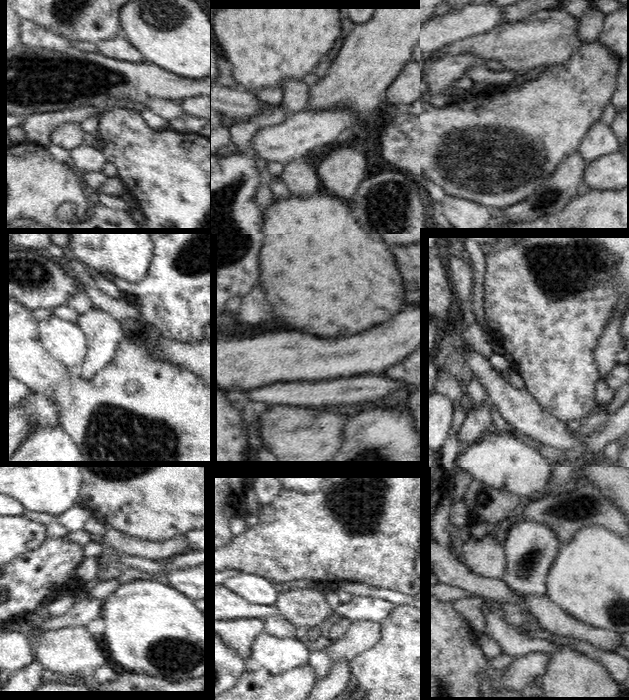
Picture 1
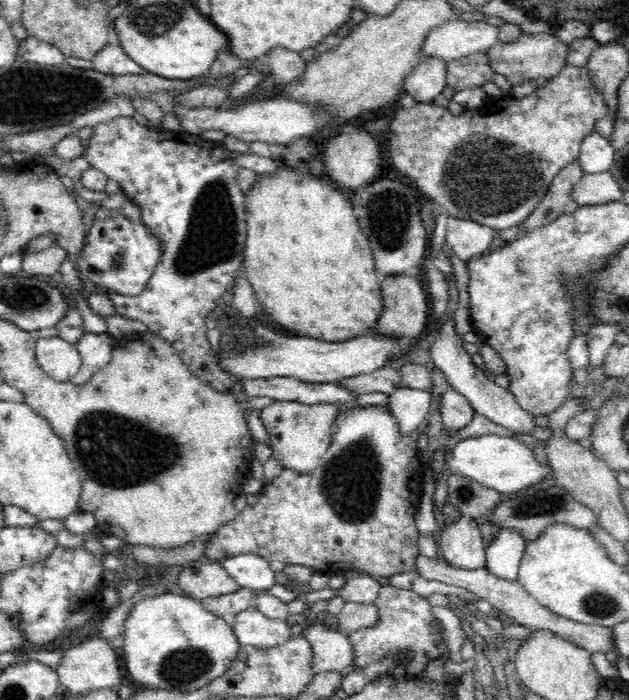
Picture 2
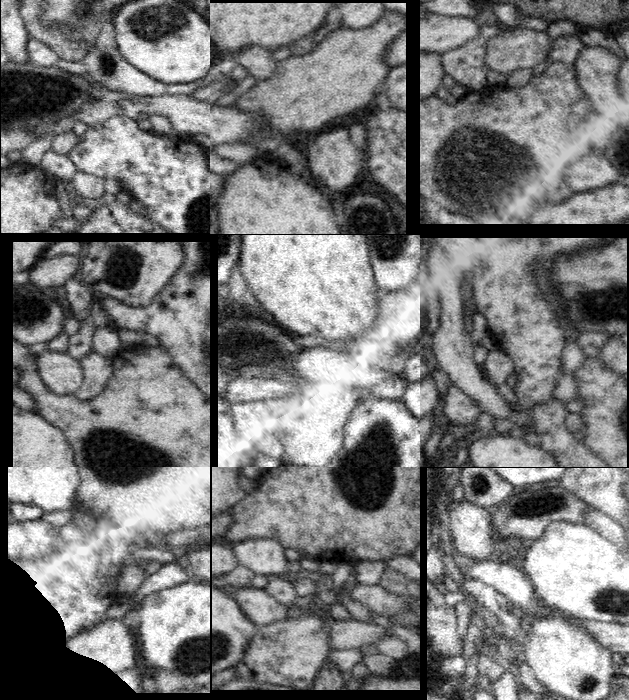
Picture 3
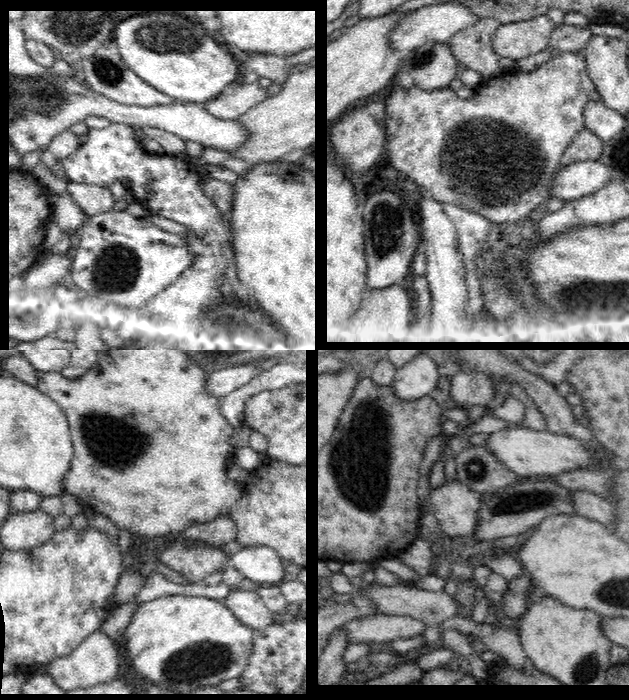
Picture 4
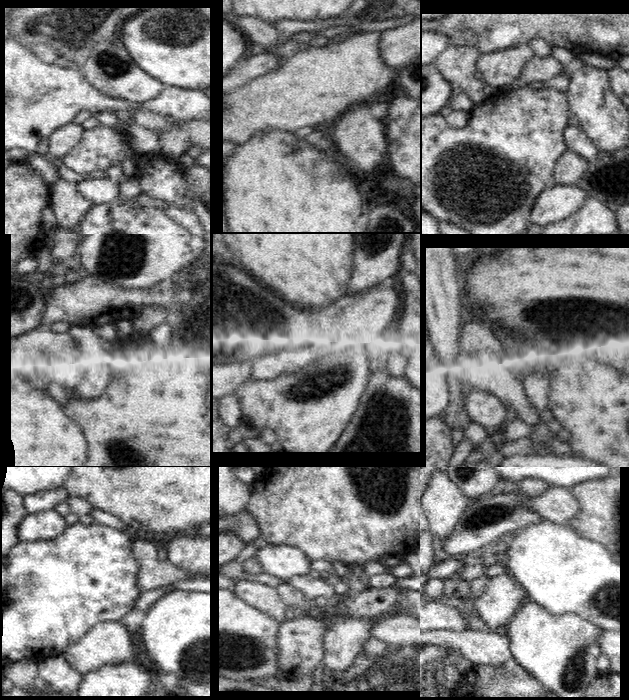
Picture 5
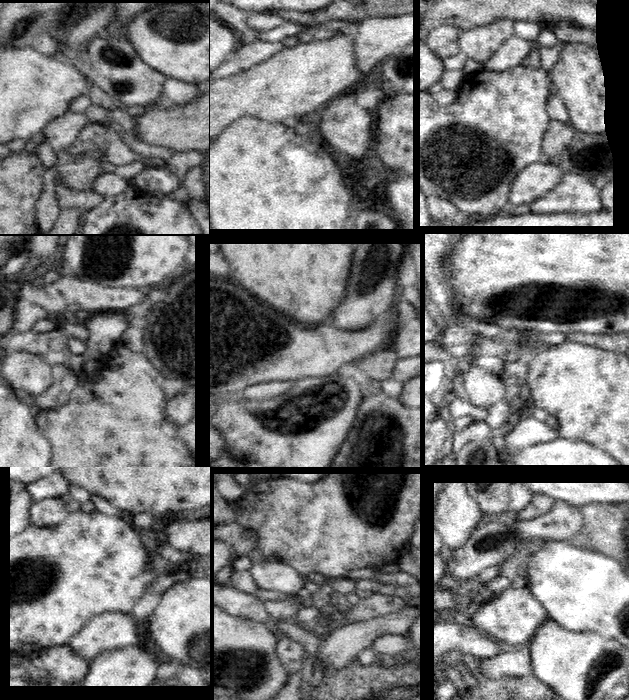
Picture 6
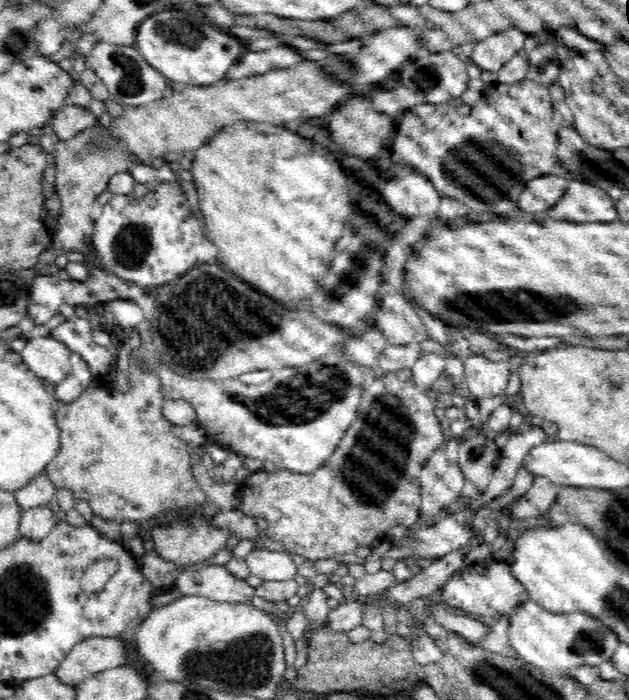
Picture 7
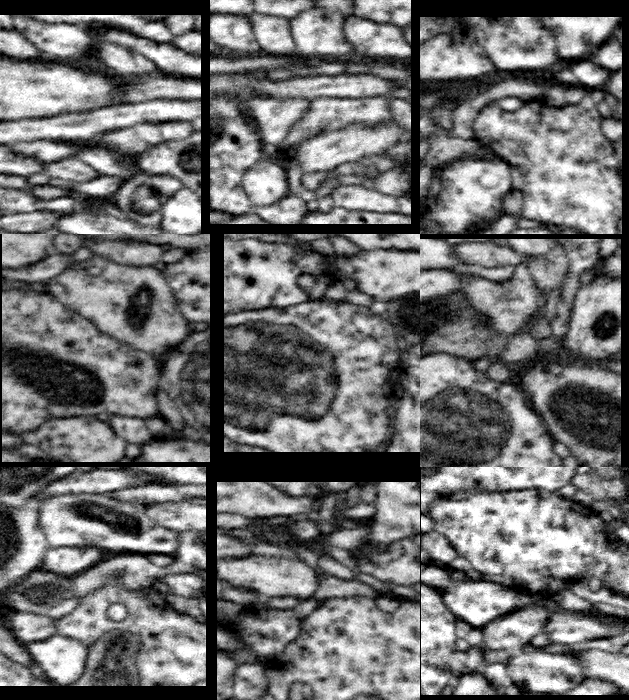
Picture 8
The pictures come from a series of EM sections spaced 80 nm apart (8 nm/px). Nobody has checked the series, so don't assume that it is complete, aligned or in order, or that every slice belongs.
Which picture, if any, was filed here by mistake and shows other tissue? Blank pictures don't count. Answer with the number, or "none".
8

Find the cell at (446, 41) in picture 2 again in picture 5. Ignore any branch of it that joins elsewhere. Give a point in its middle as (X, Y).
(399, 46)

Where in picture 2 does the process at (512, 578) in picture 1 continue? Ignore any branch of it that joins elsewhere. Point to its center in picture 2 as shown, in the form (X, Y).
(503, 557)

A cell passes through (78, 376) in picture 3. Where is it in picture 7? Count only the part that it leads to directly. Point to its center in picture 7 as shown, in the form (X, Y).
(50, 359)

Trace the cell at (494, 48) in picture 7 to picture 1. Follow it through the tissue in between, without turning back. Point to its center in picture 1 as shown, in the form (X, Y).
(547, 39)

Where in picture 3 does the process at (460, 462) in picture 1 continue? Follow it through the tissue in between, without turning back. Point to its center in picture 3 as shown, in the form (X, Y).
(510, 462)

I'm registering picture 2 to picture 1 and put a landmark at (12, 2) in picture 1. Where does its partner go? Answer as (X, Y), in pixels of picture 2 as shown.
(9, 22)

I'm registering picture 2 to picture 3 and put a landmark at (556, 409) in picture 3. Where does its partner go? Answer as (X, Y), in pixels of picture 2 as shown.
(553, 409)

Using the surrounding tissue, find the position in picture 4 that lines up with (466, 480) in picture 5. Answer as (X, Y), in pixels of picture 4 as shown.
(478, 472)

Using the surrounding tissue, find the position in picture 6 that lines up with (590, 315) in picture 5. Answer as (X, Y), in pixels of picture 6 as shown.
(595, 297)

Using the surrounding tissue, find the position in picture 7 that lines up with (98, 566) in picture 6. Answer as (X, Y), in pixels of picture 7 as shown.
(81, 591)

